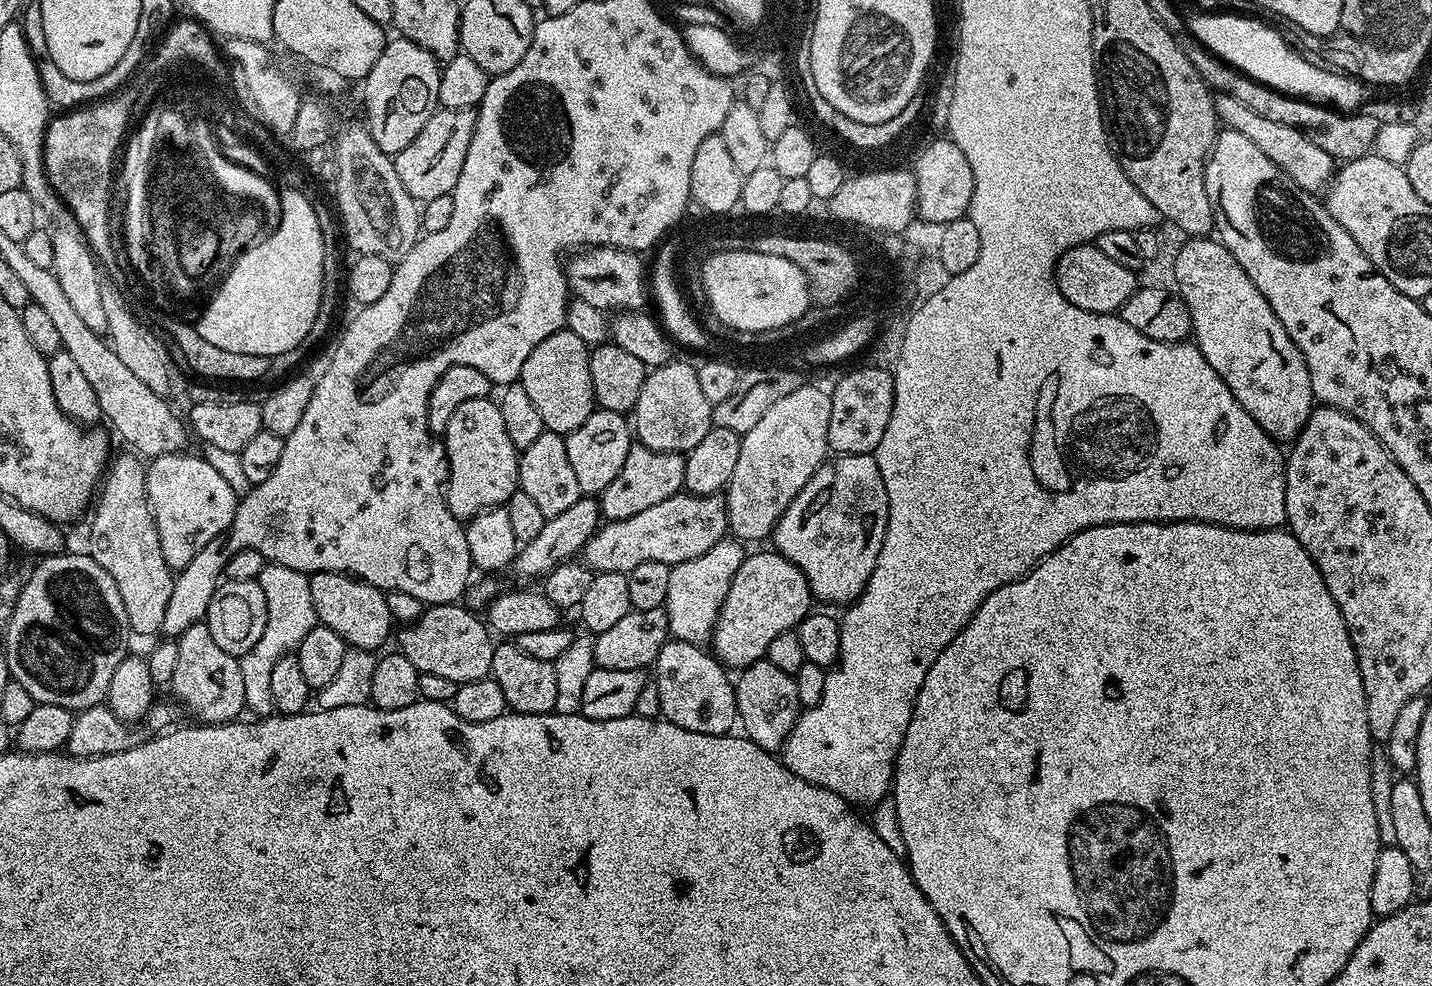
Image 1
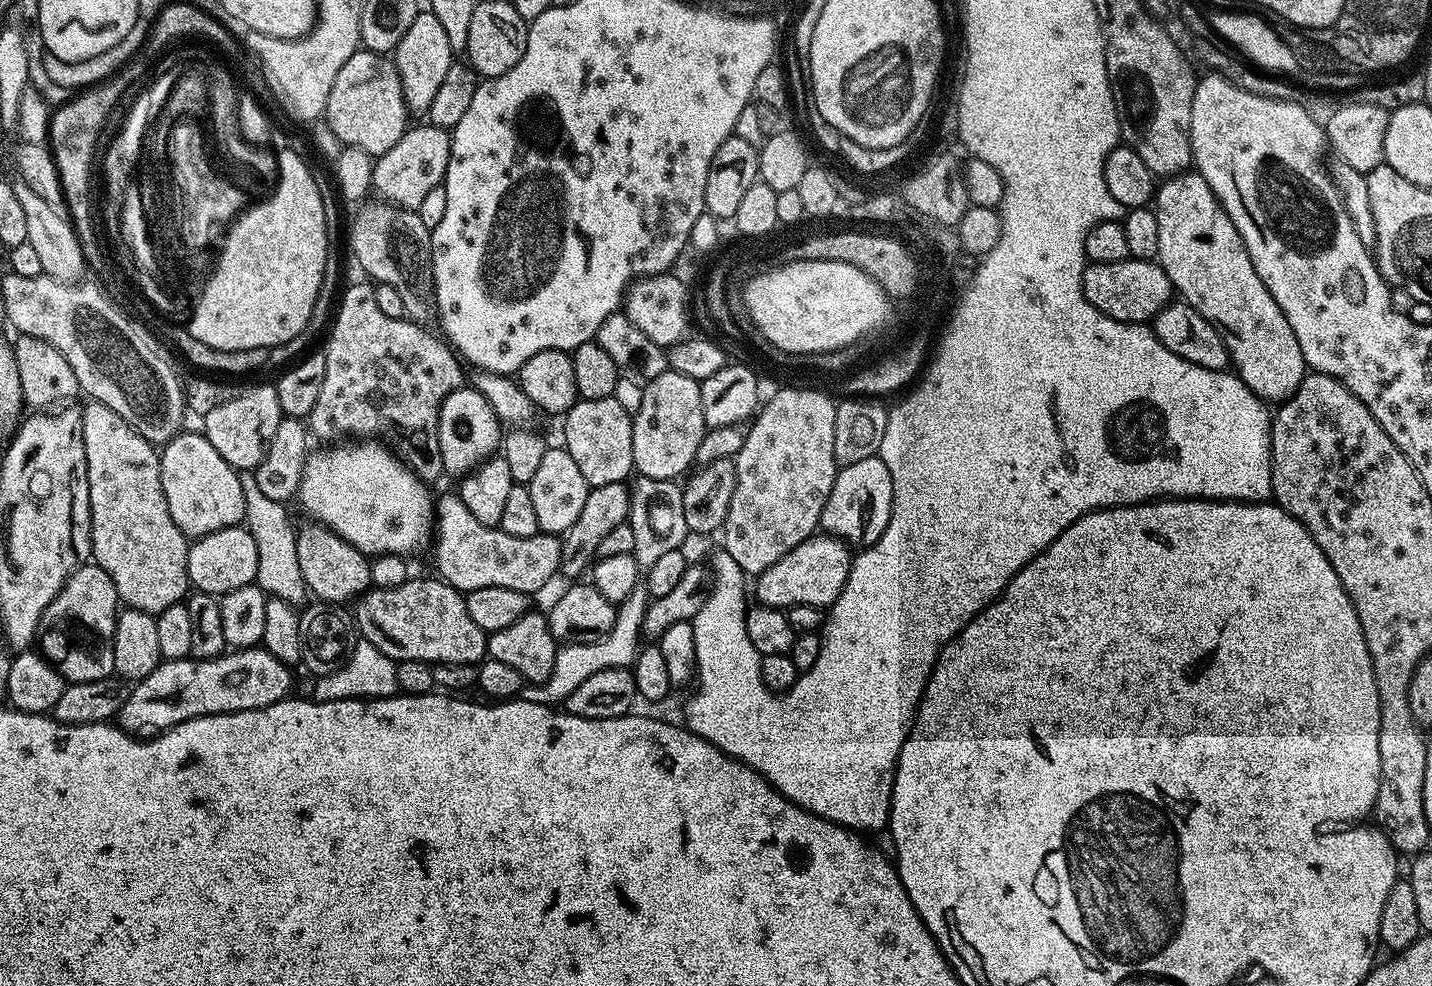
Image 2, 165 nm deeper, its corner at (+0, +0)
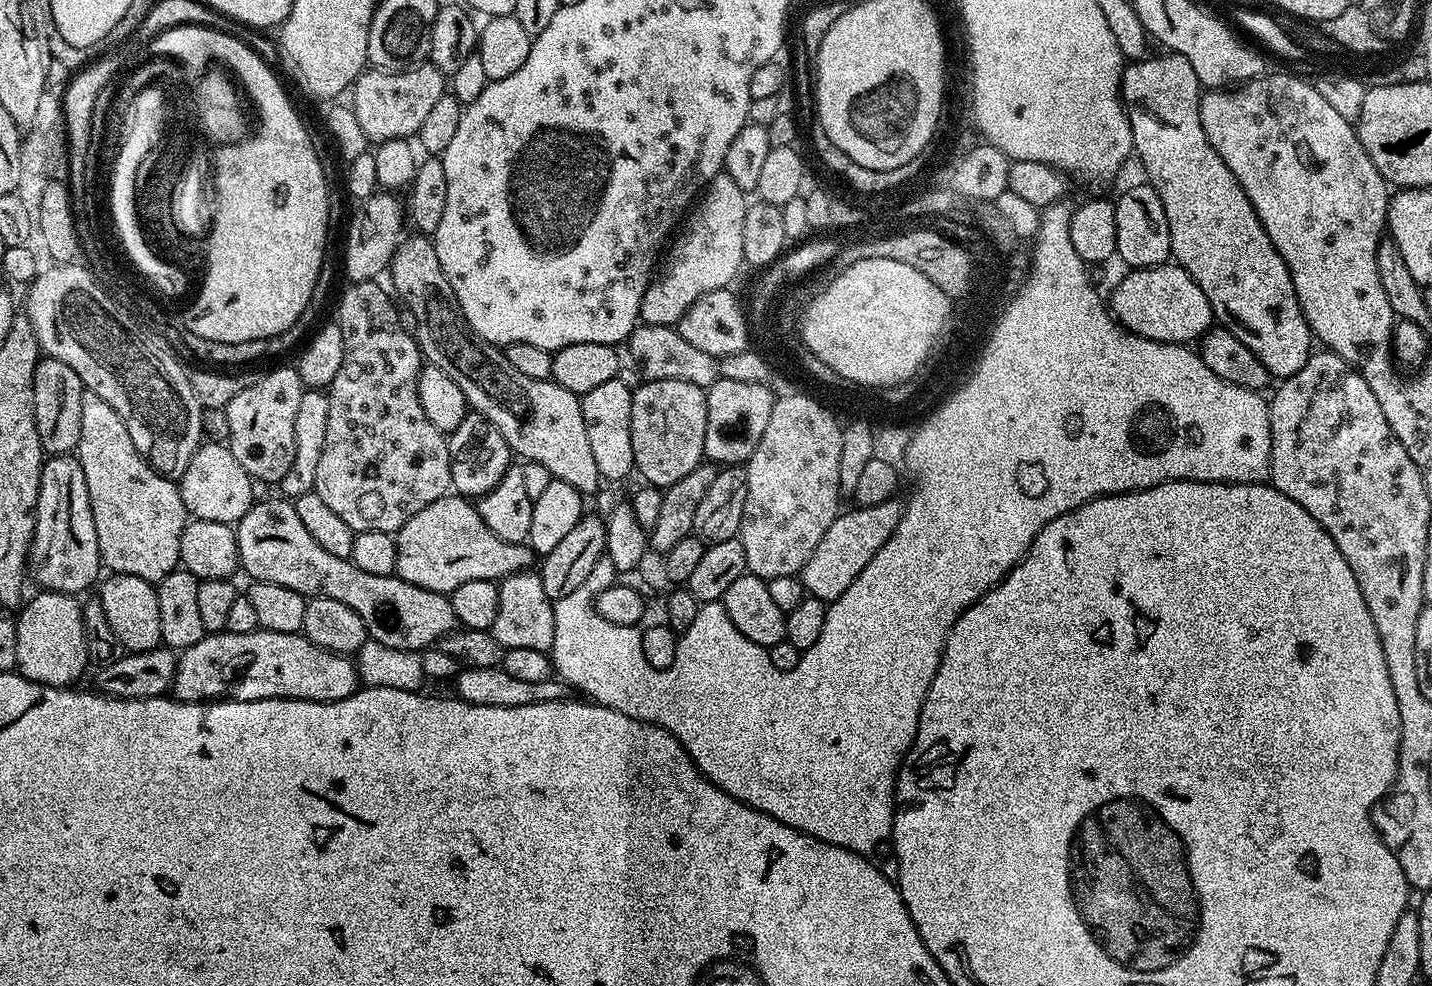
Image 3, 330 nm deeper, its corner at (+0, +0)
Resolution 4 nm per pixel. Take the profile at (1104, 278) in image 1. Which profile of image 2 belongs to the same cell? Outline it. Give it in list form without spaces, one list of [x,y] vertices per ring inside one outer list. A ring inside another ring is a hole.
[[[1126,259],[1122,262],[1089,263],[1084,269],[1082,286],[1086,298],[1102,314],[1127,324],[1143,324],[1151,321],[1174,296],[1170,278],[1151,260]]]

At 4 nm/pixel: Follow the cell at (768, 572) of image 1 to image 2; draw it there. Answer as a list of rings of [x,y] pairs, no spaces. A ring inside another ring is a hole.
[[[814,534],[803,540],[790,554],[782,554],[774,566],[759,573],[756,580],[756,600],[761,604],[787,610],[805,604],[821,610],[831,608],[832,603],[842,594],[842,586],[846,586],[846,578],[850,574],[853,553],[849,545],[836,536]]]

